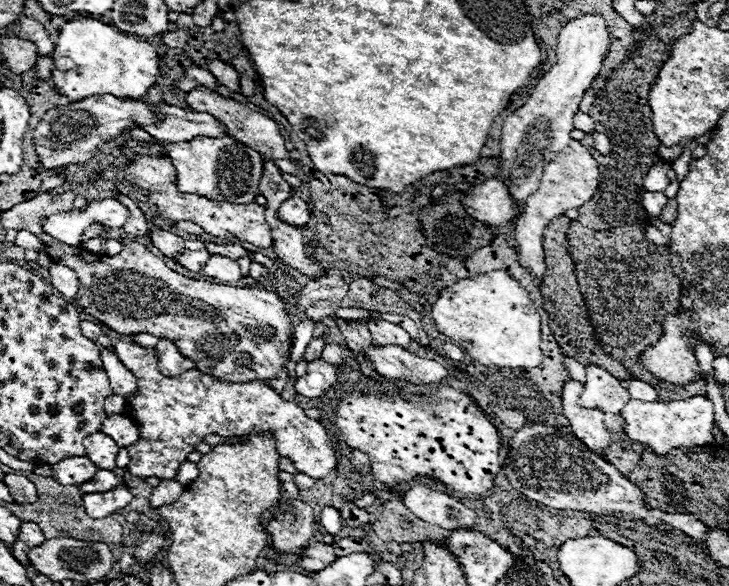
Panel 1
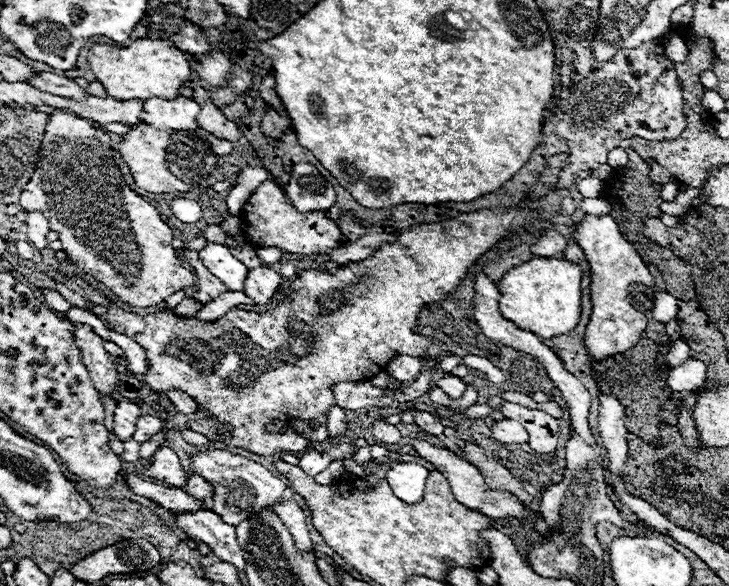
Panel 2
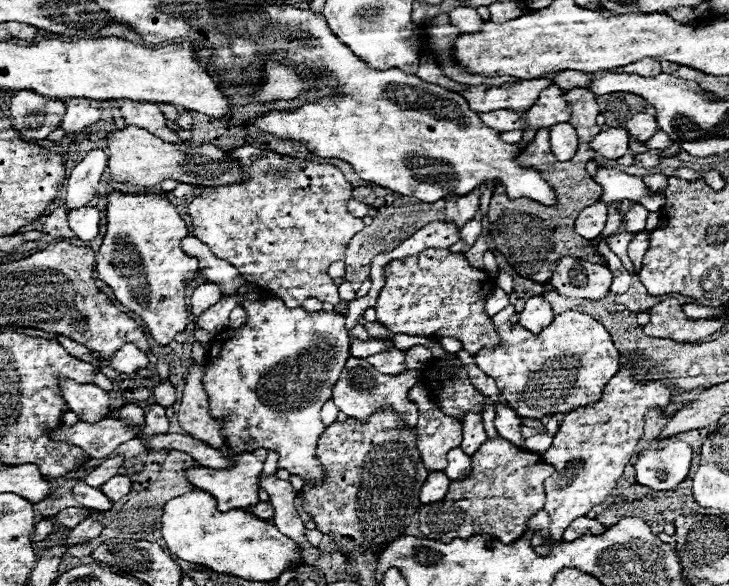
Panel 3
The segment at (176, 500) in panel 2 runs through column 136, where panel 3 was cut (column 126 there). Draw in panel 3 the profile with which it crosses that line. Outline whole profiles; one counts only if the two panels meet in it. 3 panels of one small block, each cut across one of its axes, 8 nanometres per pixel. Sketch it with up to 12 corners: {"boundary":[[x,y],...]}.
{"boundary":[[114,476],[104,486],[102,492],[118,502],[132,488],[128,476]]}

